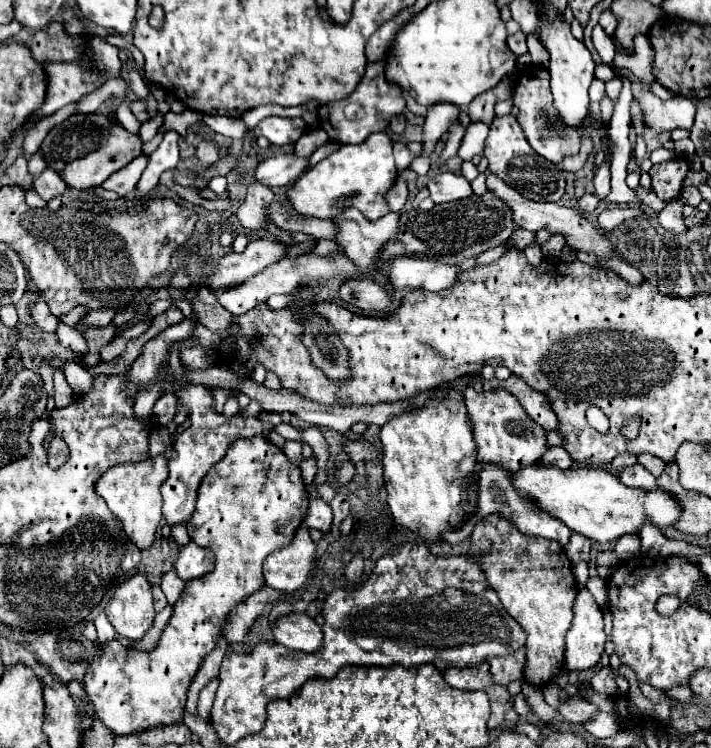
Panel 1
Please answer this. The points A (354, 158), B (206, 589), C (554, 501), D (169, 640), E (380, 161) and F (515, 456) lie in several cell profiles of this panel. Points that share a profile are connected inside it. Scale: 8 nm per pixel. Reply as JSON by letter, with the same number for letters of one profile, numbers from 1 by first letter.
{"A":1,"B":2,"C":3,"D":2,"E":1,"F":4}

